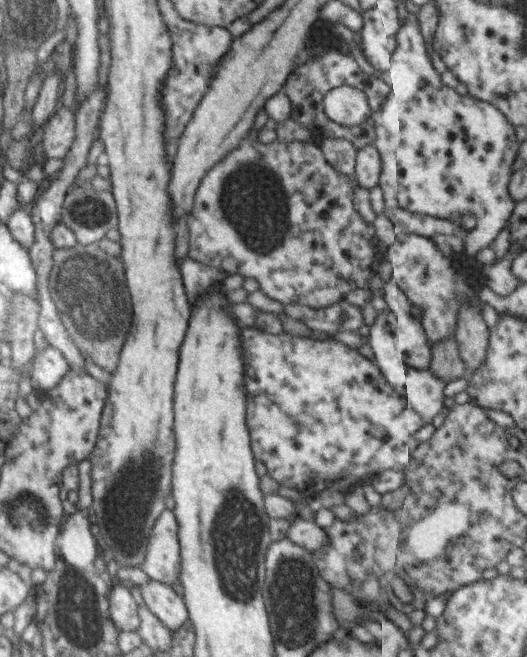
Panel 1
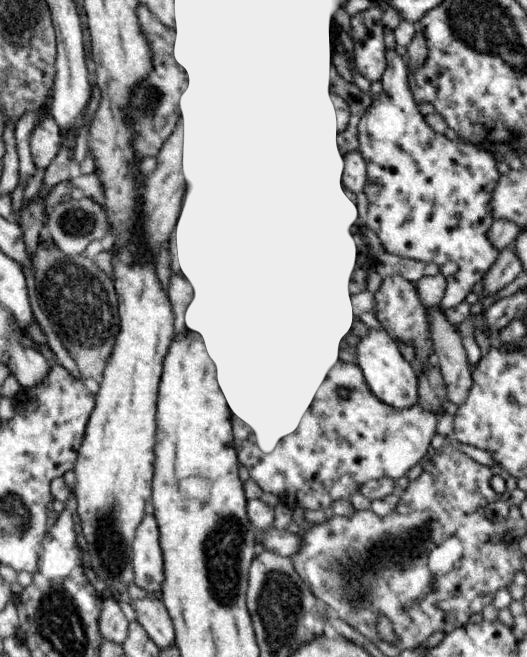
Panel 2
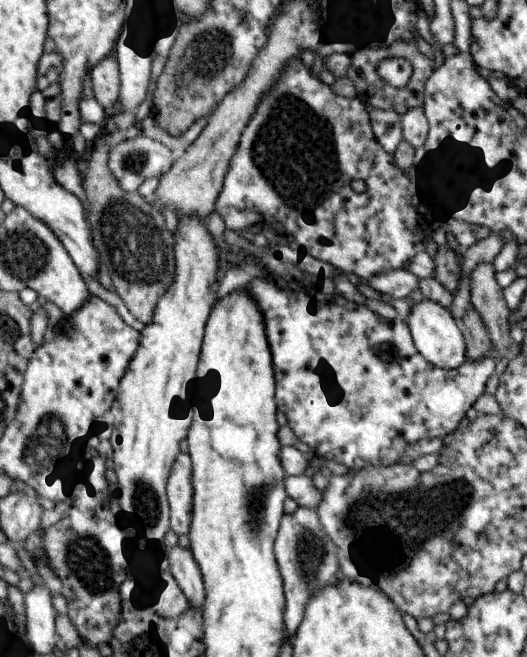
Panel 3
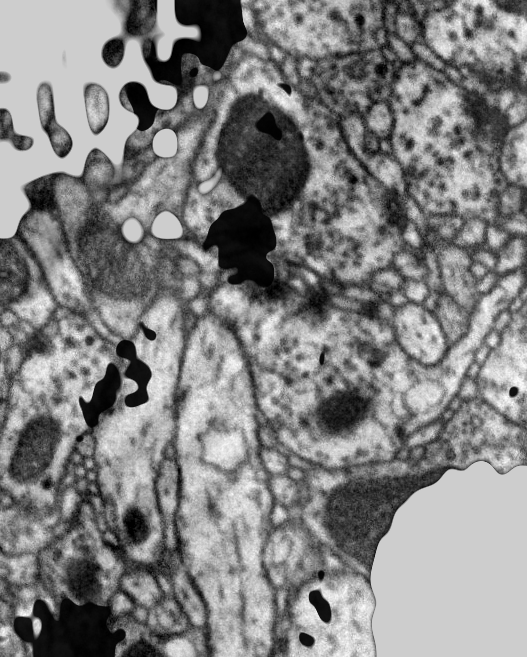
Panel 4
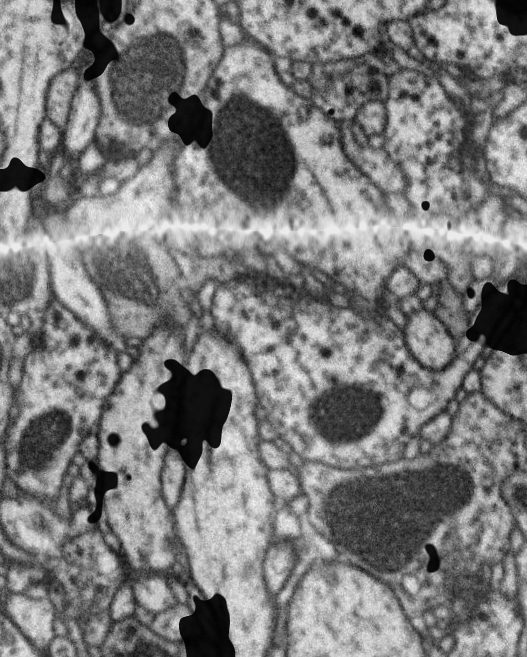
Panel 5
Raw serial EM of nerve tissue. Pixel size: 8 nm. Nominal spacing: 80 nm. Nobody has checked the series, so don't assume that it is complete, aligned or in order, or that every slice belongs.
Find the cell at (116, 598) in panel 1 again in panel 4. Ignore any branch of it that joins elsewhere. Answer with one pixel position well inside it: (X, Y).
(139, 583)

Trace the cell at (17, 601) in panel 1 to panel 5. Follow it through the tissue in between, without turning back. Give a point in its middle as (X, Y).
(35, 528)

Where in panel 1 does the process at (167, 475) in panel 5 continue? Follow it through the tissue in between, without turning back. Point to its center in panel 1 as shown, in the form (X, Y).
(163, 563)

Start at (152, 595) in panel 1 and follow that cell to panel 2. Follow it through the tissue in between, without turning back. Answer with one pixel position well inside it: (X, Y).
(152, 617)

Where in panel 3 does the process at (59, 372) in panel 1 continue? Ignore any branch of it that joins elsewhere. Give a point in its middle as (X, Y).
(23, 253)

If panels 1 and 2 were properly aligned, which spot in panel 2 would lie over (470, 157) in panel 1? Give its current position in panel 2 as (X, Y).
(458, 199)

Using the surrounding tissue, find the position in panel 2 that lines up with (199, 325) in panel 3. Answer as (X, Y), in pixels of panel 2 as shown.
(150, 382)

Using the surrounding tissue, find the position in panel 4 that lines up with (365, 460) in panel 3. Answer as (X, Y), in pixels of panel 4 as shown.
(354, 460)

